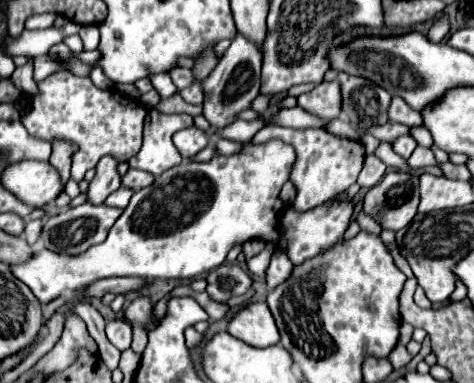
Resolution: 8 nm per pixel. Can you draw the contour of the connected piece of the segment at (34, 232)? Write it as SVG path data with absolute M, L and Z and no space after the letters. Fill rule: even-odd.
M34 219L34 221L28 221L28 223L26 223L26 229L24 229L24 233L22 233L22 237L24 237L30 245L34 245L34 243L38 241L38 237L40 237L42 225L44 225L44 219Z

